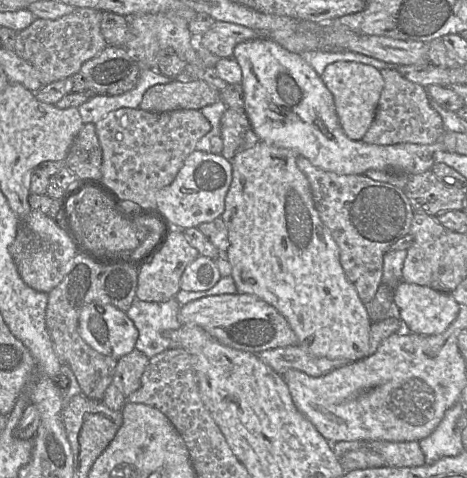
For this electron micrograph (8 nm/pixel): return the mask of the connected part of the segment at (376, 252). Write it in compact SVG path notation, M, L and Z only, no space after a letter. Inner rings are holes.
M298 156L296 163L306 176L314 204L322 223L339 247L340 263L348 280L355 286L364 304L371 302L382 283L384 255L399 239L410 233L414 211L404 189L375 181L363 175L338 175L314 166L307 158Z

